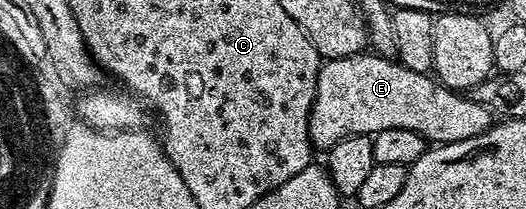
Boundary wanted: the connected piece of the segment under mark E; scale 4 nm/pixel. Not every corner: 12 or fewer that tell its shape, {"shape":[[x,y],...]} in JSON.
{"shape":[[375,52],[330,58],[313,147],[417,130],[429,143],[494,125],[488,106]]}

